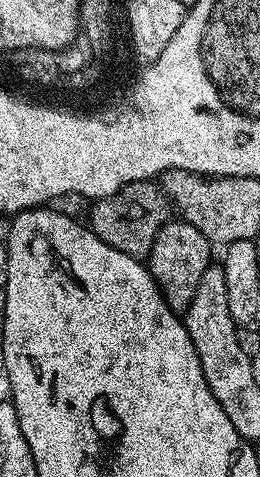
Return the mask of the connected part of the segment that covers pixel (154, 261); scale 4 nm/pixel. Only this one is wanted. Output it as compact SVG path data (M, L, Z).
M182 218L169 219L168 223L158 230L153 246L148 251L146 263L172 312L182 314L188 309L194 290L198 290L202 274L213 261L212 251L213 245L202 234L202 230L194 230L194 226L190 226Z

